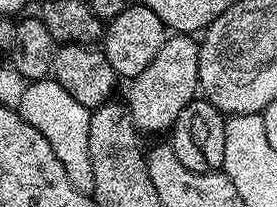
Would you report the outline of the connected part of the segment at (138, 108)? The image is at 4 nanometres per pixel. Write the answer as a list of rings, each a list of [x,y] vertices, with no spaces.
[[[174,33],[166,37],[163,48],[139,76],[129,83],[127,105],[138,131],[145,134],[161,134],[172,131],[175,120],[189,102],[194,101],[199,90],[199,42],[188,34]]]

